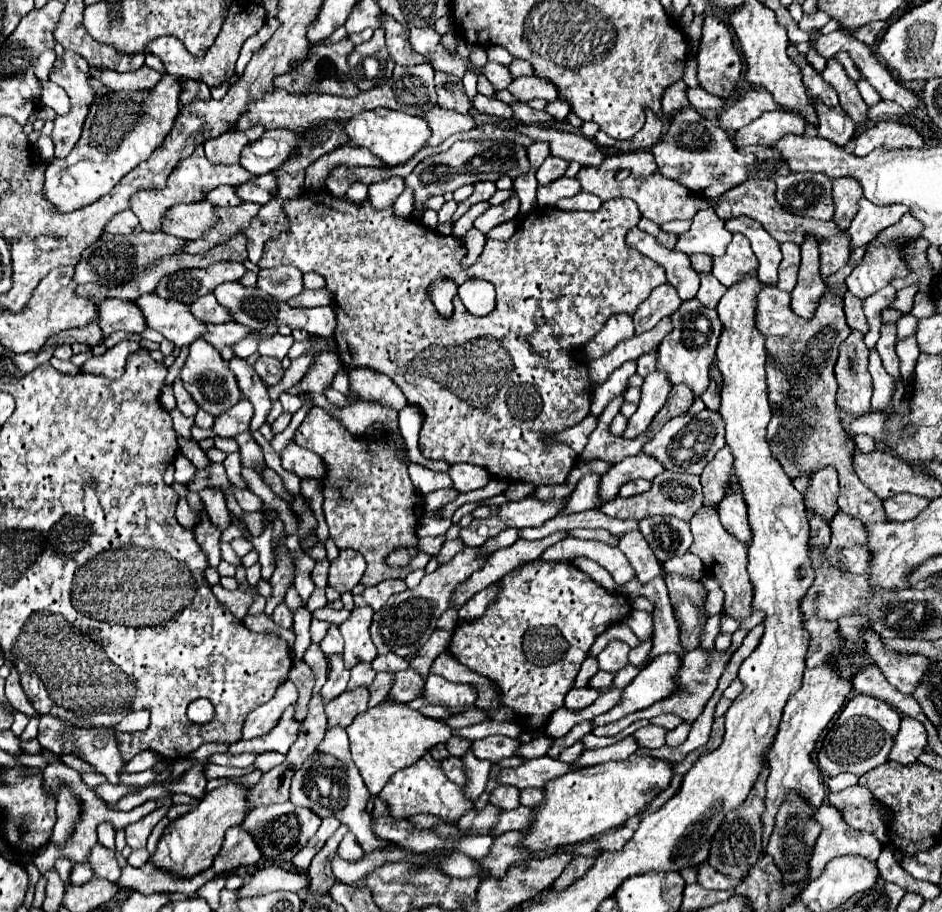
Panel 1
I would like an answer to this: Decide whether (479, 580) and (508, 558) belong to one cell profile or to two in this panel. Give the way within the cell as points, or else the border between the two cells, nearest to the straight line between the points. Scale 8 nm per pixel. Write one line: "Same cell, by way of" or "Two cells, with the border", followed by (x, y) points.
Same cell, by way of (494, 572)

